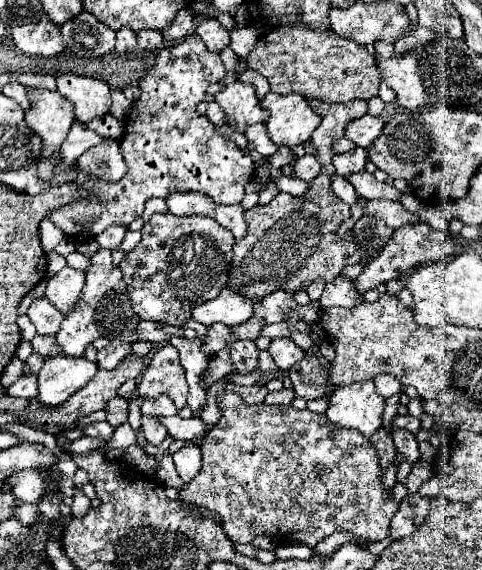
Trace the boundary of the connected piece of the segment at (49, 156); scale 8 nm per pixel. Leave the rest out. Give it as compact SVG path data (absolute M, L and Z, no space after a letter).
M27 87L31 109L25 121L43 139L43 161L39 163L39 177L51 179L53 167L59 163L59 147L65 141L71 123L75 121L73 103L59 95L59 91Z

